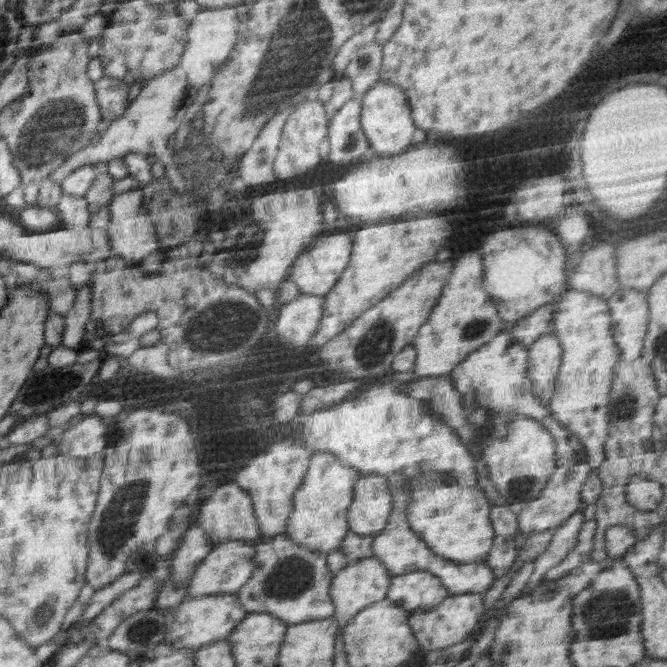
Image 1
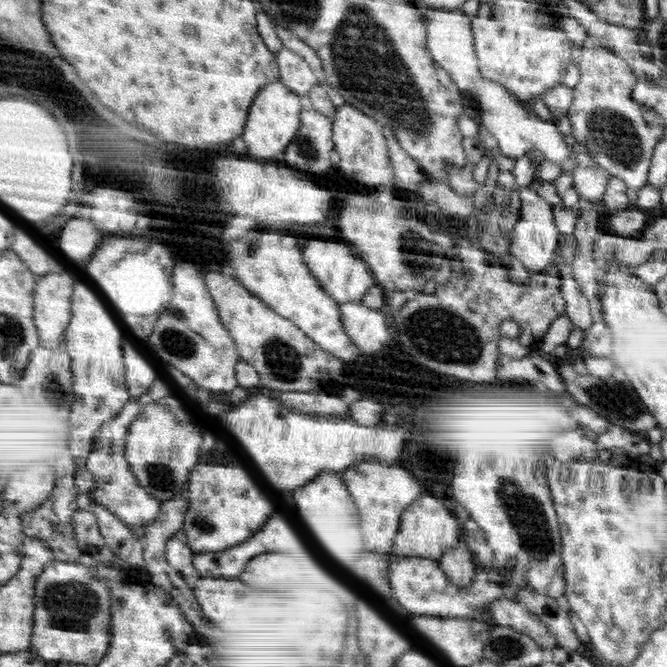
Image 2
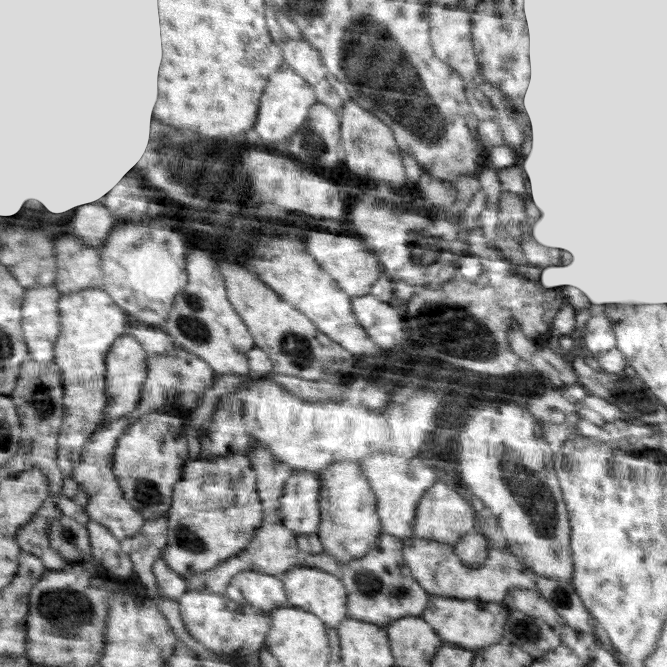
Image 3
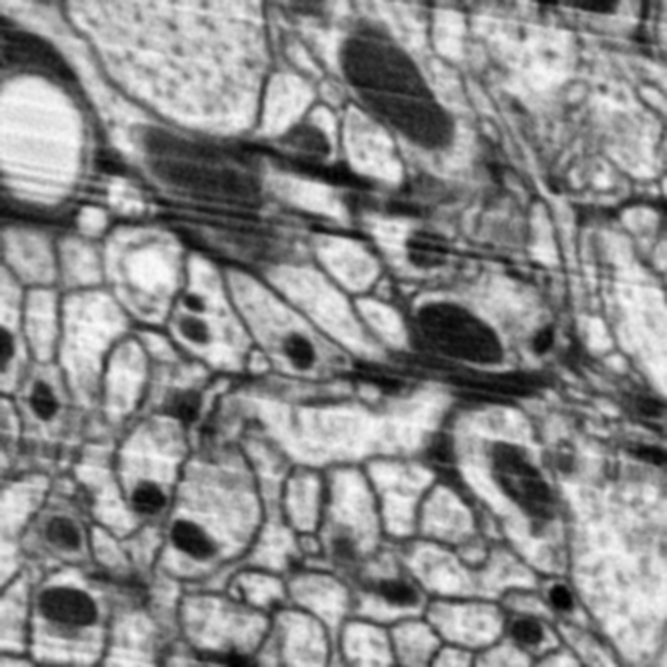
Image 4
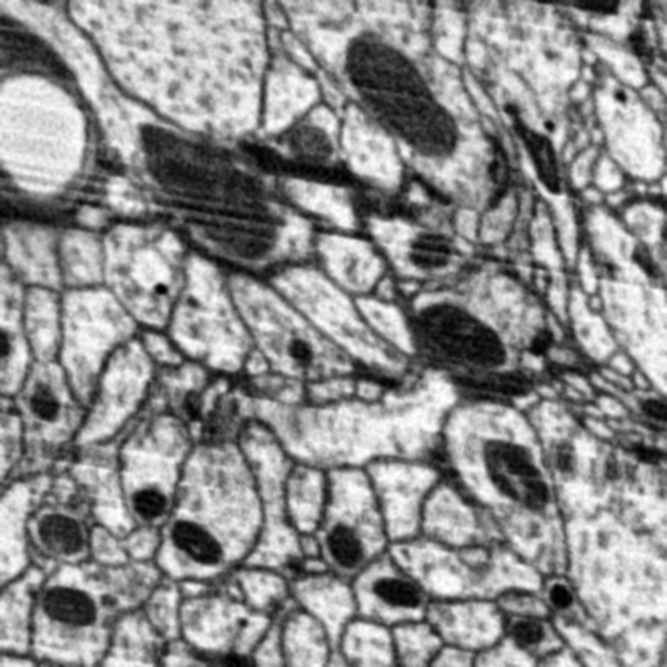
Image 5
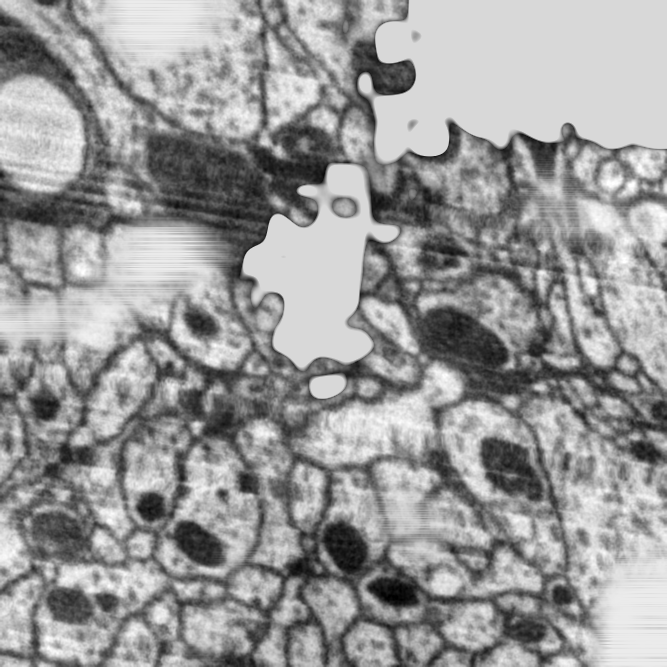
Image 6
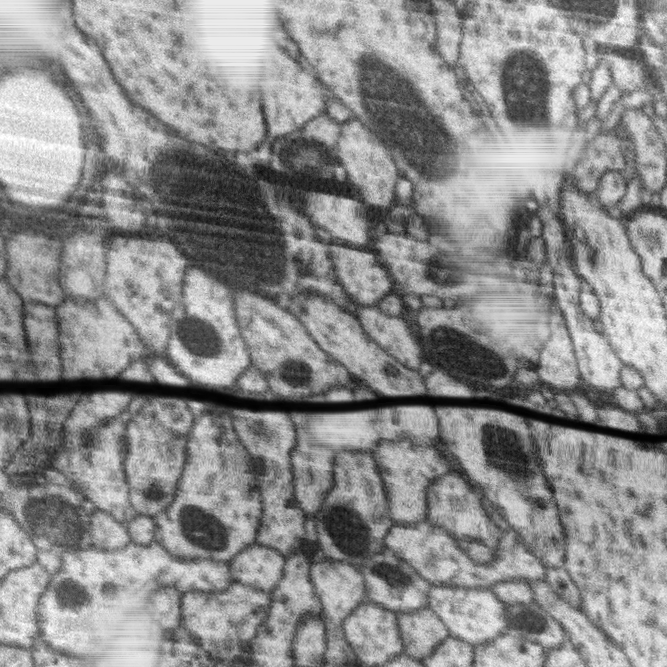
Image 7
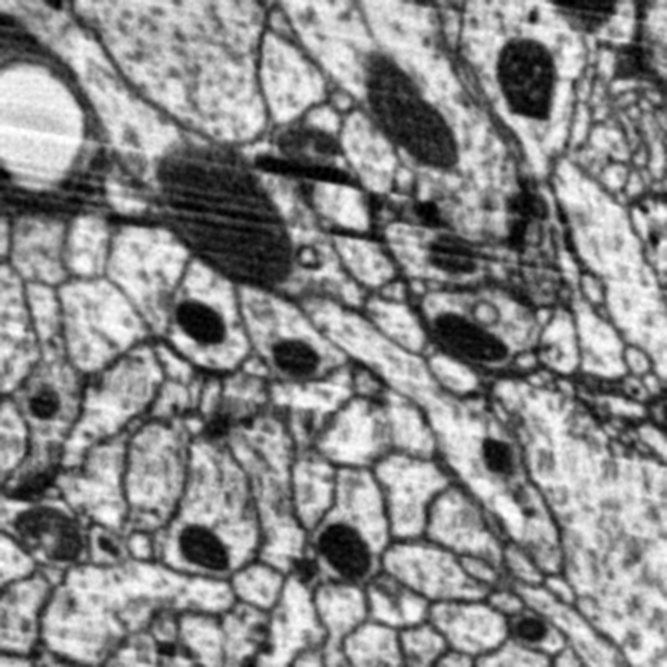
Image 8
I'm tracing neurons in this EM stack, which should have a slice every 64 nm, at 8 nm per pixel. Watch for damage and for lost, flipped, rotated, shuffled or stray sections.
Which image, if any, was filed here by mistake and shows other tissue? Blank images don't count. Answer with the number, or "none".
none

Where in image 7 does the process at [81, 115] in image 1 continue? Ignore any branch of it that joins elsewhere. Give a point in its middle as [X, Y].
[651, 162]

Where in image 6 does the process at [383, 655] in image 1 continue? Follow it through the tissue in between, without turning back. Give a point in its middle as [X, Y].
[306, 657]

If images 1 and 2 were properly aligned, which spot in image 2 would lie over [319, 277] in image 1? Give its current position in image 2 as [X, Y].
[339, 284]

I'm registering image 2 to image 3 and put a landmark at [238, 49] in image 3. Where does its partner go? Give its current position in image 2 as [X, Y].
[229, 58]

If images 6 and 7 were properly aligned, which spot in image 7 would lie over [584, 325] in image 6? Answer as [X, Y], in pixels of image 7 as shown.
[583, 342]

